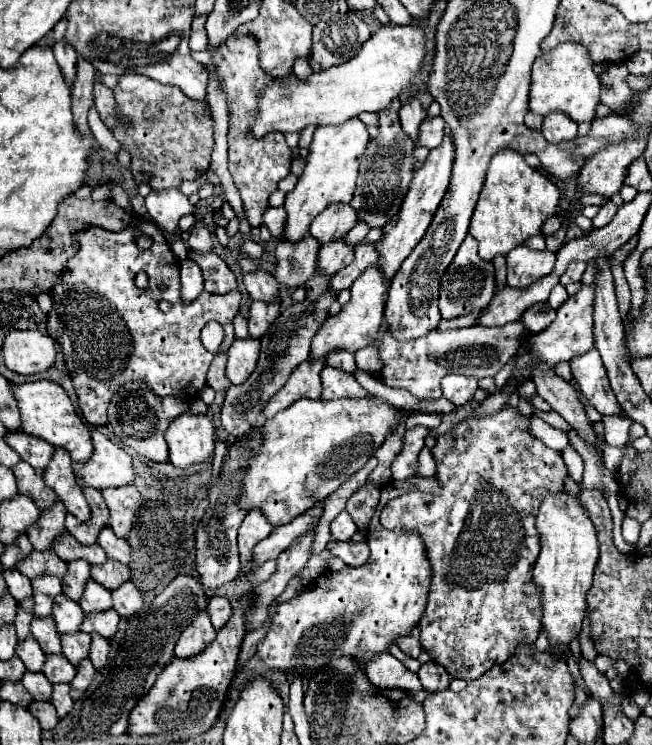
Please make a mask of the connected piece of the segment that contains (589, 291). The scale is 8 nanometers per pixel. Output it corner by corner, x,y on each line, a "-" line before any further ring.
594,283
592,285
582,285
582,289
574,295
568,297
560,309
556,309
556,321
552,321
544,331
534,333
530,337
530,343
534,343
534,355
538,359
550,363
552,367
558,361
570,361
574,355
582,355
594,347
594,337
592,337
592,317
594,317

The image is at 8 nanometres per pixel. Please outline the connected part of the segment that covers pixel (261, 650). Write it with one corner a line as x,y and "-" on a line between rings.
376,510
368,527
370,557
362,567
346,567
340,573
324,573
308,587
308,591
298,593
294,599
278,605
270,631
258,645
258,655
268,667
278,667
292,675
300,673
304,679
308,679
318,667
328,665
334,657
350,655
360,663
366,663
370,657
388,651
388,643
394,643
400,635
408,635
410,627
418,623
426,607
432,575
430,561
426,559
424,539
418,531
398,533
382,527
379,516

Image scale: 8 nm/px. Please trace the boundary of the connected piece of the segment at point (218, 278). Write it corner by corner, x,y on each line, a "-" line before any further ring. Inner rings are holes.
192,251
188,253
188,257
196,259
196,263
200,265
202,273
204,273
204,287
208,293
228,293
236,289
236,275
228,269
228,265
224,263
222,257
218,257
216,253
210,255
194,255

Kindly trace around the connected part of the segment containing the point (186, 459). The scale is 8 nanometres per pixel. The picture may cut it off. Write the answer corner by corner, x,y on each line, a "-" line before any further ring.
182,413
166,431
170,463
180,469
204,463
214,453
214,425
206,415

